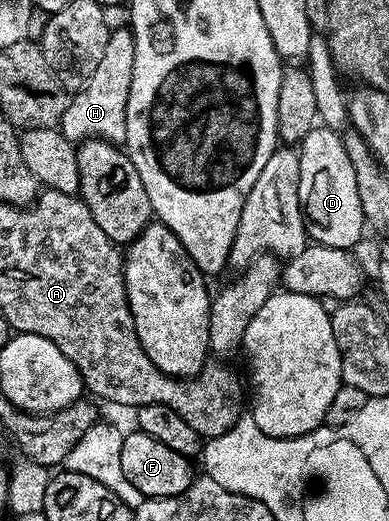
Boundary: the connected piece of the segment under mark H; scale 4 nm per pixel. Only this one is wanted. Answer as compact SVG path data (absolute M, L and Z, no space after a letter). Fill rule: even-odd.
M112 29L109 41L105 44L105 52L97 63L97 72L93 72L86 84L70 95L59 122L58 129L62 130L69 141L78 144L89 138L100 138L116 144L126 143L125 112L129 100L129 84L133 84L134 55L135 37L130 29Z

